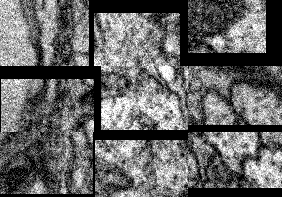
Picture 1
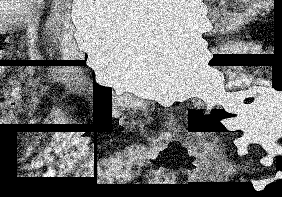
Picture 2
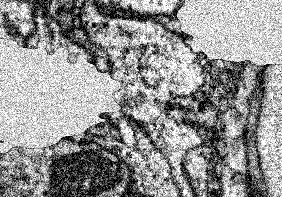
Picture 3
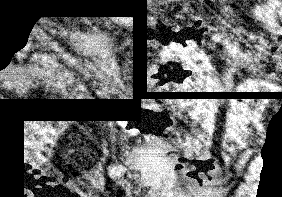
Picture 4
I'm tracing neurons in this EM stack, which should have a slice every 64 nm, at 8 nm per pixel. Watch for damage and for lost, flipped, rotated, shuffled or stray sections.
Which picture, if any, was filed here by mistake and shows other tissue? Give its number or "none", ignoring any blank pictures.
none

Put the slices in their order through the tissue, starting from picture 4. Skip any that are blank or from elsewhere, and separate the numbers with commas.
4, 3, 2, 1

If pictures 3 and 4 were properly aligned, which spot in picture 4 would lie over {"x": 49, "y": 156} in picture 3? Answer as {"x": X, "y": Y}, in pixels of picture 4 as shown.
{"x": 86, "y": 194}

